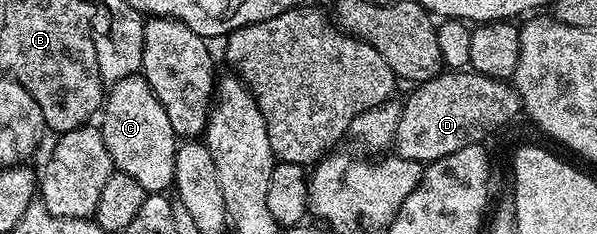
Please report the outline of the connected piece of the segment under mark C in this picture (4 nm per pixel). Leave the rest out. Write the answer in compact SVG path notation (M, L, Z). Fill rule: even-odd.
M136 73L110 83L101 107L101 129L105 148L109 148L112 167L125 176L133 176L148 194L162 194L172 189L175 180L177 136L161 100L143 77Z

